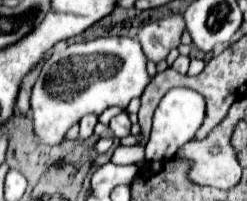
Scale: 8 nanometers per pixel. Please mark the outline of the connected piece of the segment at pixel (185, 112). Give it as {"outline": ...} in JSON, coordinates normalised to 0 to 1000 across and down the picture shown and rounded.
{"outline":[[[696,438],[640,517],[615,607],[615,667],[591,716],[591,796],[696,796],[713,746],[785,687],[834,557],[834,498],[769,438]]]}

